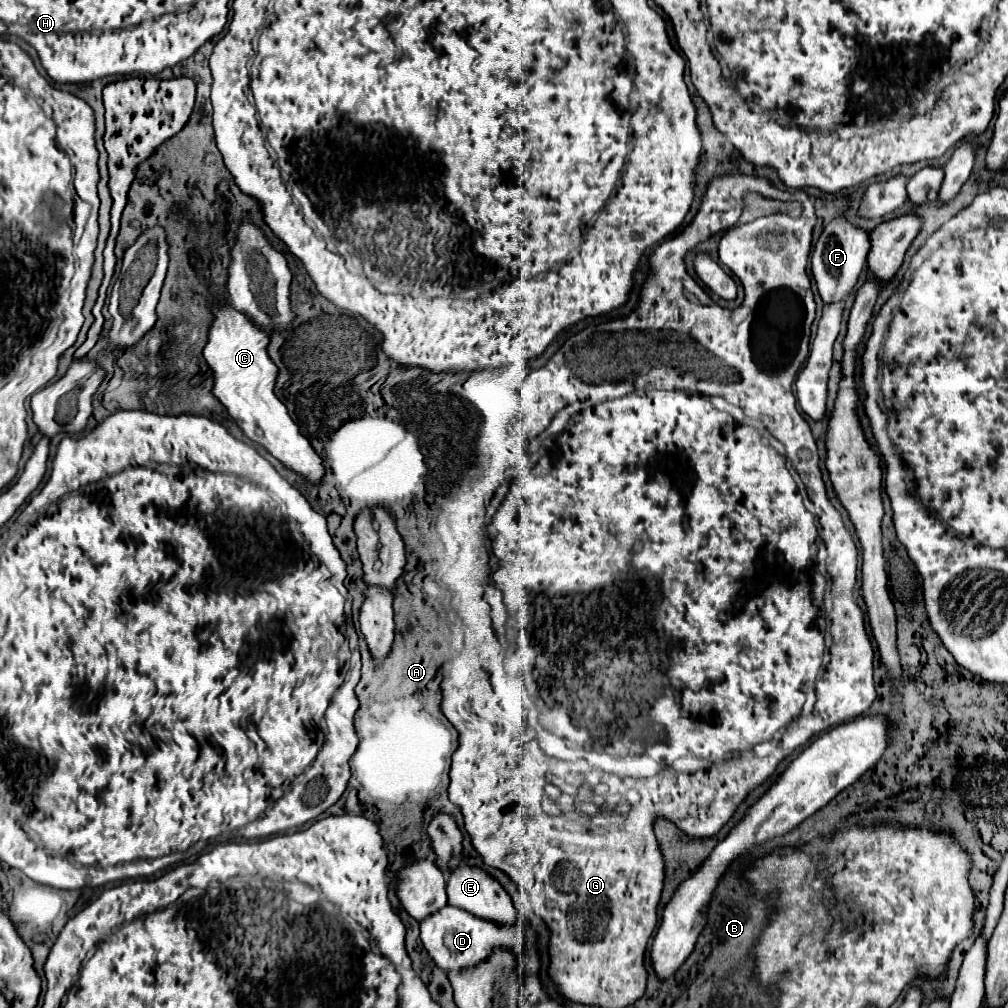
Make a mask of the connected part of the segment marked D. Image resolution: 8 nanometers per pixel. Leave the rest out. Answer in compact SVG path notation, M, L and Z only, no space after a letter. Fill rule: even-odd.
M446 905L444 909L432 913L432 917L426 917L426 921L420 921L420 931L422 931L420 935L422 943L432 955L434 963L448 973L452 969L466 969L484 961L494 947L510 945L514 927L492 925L492 921L484 921L482 917L472 917L472 913L464 913L464 909ZM490 939L496 939L496 945L490 945Z

